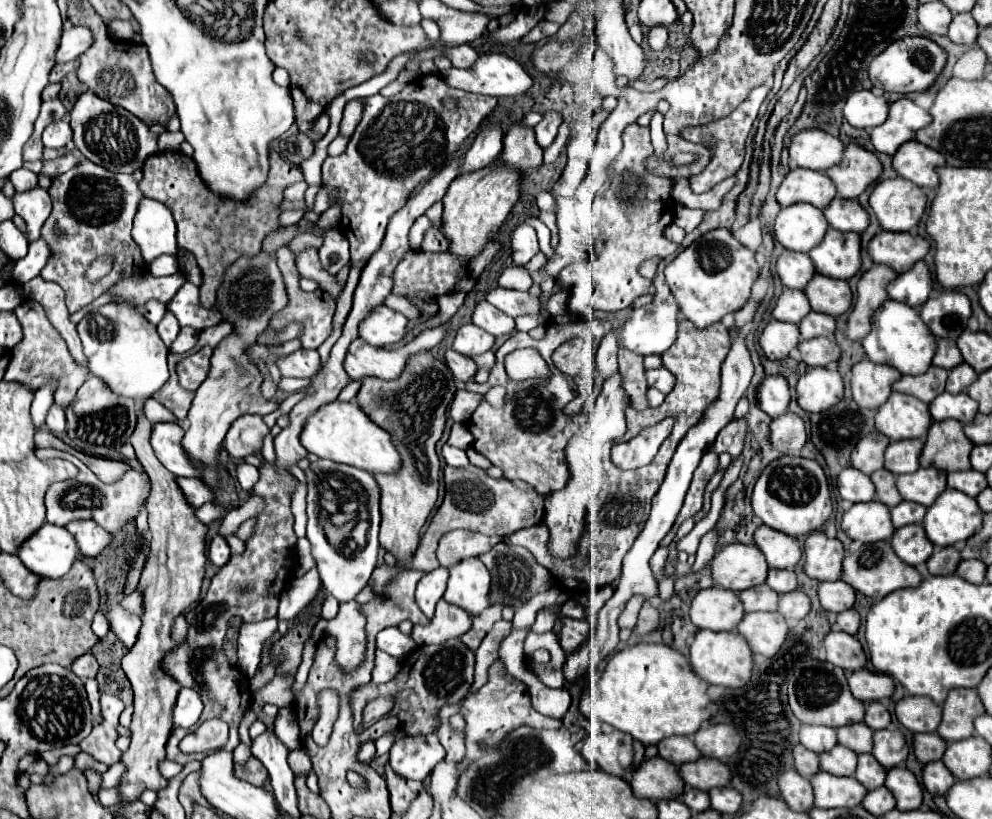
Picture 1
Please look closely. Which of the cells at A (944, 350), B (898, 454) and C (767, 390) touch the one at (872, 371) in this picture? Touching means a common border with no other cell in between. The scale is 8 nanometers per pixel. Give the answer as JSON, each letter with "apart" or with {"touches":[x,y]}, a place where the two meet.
{"A":"apart","B":"apart","C":"apart"}

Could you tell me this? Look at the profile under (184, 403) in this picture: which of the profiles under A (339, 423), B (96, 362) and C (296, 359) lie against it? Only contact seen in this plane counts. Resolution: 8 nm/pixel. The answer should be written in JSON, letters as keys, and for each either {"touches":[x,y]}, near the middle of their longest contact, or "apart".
{"A":"apart","B":{"touches":[168,375]},"C":"apart"}

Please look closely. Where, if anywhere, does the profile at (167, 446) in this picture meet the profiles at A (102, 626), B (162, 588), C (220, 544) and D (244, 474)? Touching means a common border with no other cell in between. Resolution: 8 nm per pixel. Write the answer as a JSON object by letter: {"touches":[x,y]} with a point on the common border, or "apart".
{"A":"apart","B":{"touches":[157,457]},"C":"apart","D":"apart"}

